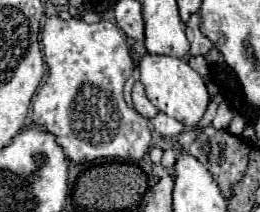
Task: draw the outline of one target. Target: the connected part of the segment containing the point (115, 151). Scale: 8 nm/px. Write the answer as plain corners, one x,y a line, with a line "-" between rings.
51,16
43,26
43,52
49,66
49,78
33,98
33,122
53,132
69,160
77,164
97,159
137,162
143,158
151,148
153,136
147,120
123,100
123,86
133,72
125,34
111,22
87,24
77,18
61,20
59,16

